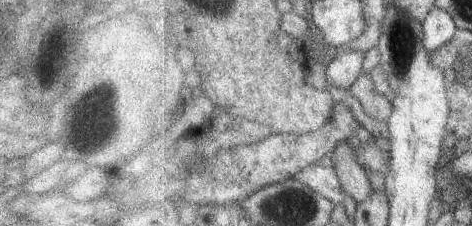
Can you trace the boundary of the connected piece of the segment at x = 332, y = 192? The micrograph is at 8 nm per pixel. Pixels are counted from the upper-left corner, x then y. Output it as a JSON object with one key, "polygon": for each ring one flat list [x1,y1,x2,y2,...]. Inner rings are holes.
{"polygon":[[313,164,300,171,299,174,294,175,294,177,299,181,303,181,305,185,309,185,317,193,324,195,334,206,343,205,345,199,347,199,347,193,333,165]]}

